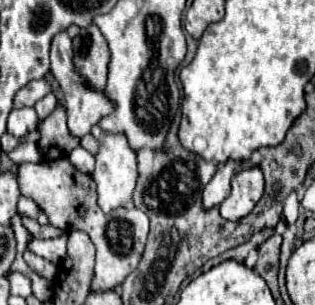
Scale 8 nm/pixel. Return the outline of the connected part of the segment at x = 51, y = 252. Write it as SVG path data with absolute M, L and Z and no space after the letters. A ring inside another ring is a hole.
M62 233L62 235L56 237L56 239L48 239L48 241L34 239L34 241L30 243L30 249L32 249L36 255L48 259L50 263L60 265L60 263L64 261L64 257L66 257L66 241L68 241L68 235L66 235L66 233Z

